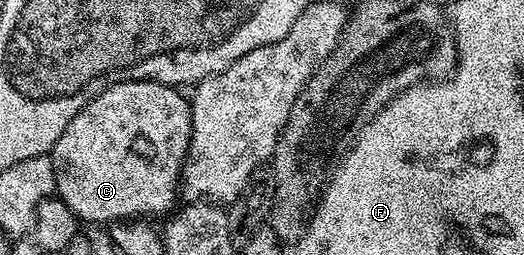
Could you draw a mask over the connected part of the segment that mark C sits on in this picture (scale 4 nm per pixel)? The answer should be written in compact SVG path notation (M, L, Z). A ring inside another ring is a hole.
M131 78L129 82L116 82L92 95L68 121L50 153L56 177L56 194L81 223L111 224L144 216L140 214L164 216L177 205L176 182L178 186L192 135L192 108L189 99L180 94L183 93L175 86L145 78Z

